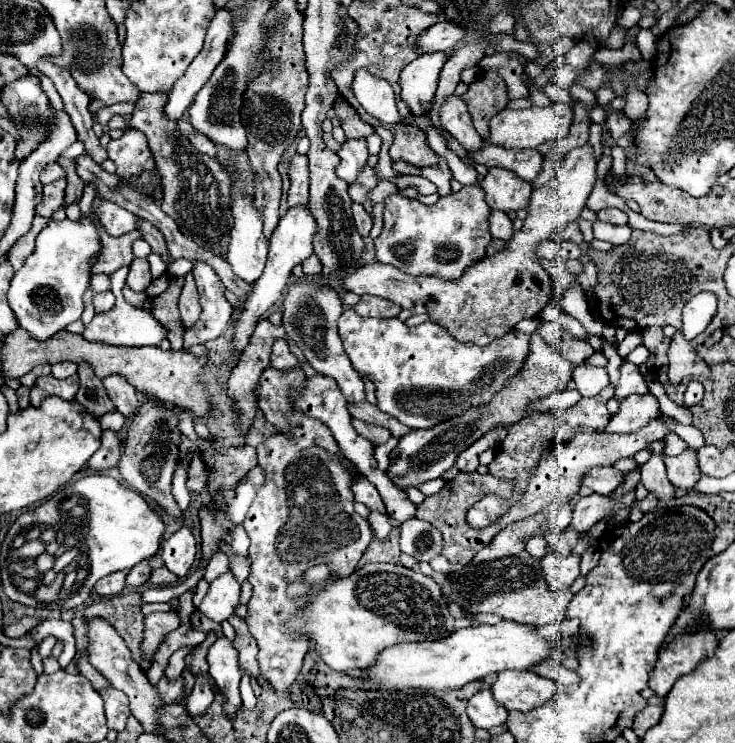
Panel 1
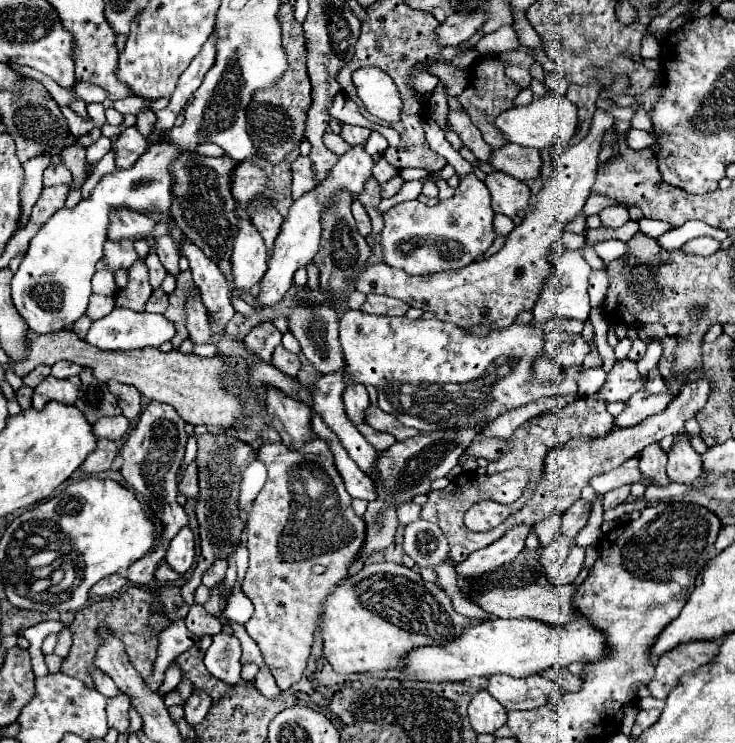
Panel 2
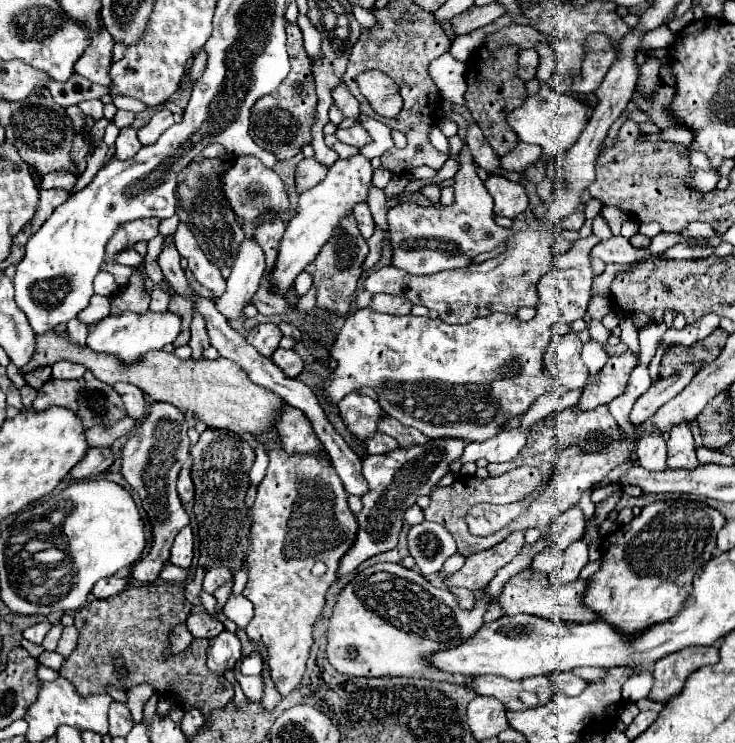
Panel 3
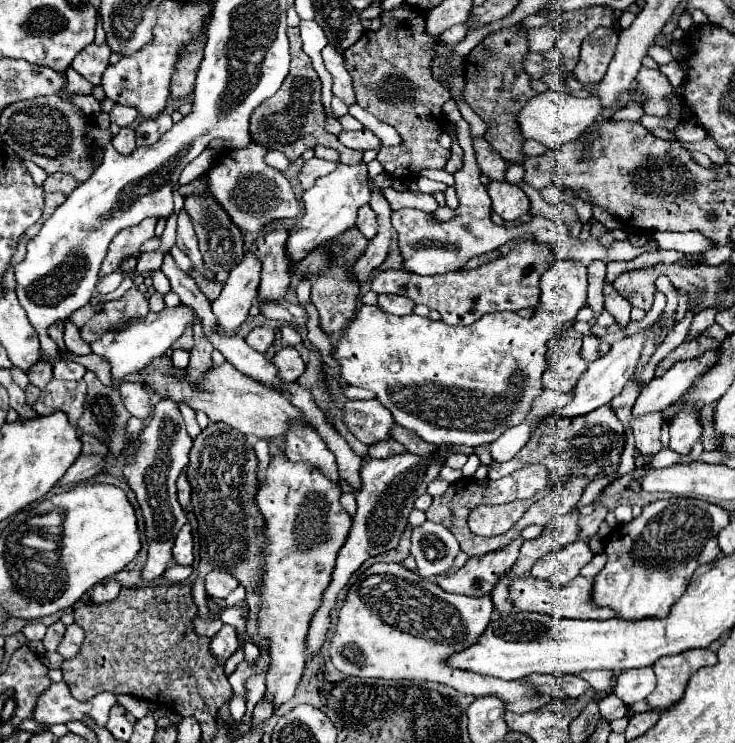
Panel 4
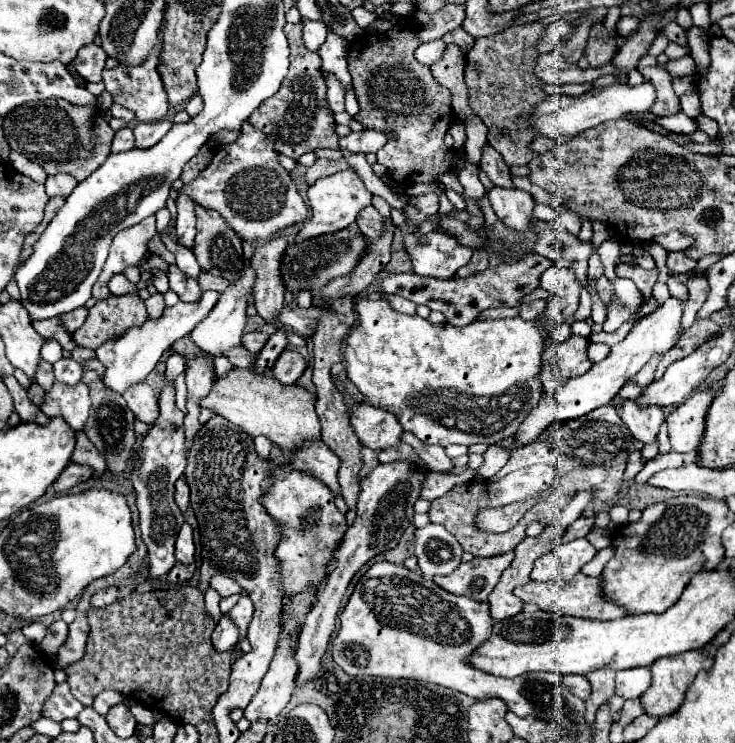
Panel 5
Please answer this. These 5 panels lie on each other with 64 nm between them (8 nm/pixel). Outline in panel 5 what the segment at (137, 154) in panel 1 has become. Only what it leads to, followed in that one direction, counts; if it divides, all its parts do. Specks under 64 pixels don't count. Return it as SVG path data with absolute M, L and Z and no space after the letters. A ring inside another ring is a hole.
M122 128L114 134L114 140L112 140L112 146L110 150L112 152L124 152L124 150L130 150L134 148L134 132L132 128Z

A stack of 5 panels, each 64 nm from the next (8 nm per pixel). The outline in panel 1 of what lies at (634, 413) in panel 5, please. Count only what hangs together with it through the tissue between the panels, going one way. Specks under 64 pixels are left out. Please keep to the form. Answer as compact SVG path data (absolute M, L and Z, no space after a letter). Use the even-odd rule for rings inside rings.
M650 452L650 460L640 466L640 478L646 490L654 492L660 500L670 500L674 496L674 486L666 478L664 456Z

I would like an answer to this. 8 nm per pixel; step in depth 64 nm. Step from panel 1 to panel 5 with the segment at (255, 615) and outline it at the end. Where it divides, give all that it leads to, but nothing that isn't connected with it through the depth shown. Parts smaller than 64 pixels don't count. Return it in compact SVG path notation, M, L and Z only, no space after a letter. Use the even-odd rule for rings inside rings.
M274 466L272 482L264 494L264 508L284 524L282 540L276 548L276 556L282 562L282 598L304 592L310 584L320 586L332 552L346 532L344 514L340 514L334 506L334 494L324 484L316 482L316 478L308 478L308 474L302 474L298 470L286 474L282 466ZM280 616L280 624L282 624L282 632L278 638L278 648L276 654L270 662L270 668L266 672L266 676L262 678L260 690L252 696L250 704L244 710L244 718L250 720L250 724L258 722L258 720L266 720L266 722L274 722L278 718L278 714L284 710L284 706L288 704L292 692L294 692L294 676L296 676L296 664L294 664L294 652L296 652L296 640L290 638L290 634L296 630L296 622L290 616Z

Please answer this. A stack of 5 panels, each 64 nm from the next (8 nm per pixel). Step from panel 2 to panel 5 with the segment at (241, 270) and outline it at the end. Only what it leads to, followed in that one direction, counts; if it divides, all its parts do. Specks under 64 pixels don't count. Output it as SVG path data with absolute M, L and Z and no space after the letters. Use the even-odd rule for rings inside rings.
M244 266L244 276L240 280L234 280L226 292L222 292L220 302L214 306L214 310L196 324L196 328L190 332L190 340L204 352L216 356L226 356L226 352L240 348L242 346L242 330L246 324L246 302L244 302L244 294L250 292L252 288L252 266Z

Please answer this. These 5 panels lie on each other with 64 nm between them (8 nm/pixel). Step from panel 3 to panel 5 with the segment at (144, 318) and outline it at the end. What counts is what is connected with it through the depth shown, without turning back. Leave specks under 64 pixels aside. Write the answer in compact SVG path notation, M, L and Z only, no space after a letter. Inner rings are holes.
M208 290L208 292L202 292L200 300L196 300L196 302L178 302L176 306L166 308L164 314L158 320L146 320L144 326L140 326L136 330L130 330L130 334L122 334L120 338L108 340L106 346L96 348L96 358L104 366L102 382L116 394L124 394L130 386L134 386L138 382L144 382L144 378L158 364L162 352L168 346L172 346L176 340L184 338L192 330L192 326L196 326L196 322L204 320L210 314L210 310L216 306L220 296L222 296L220 292Z

